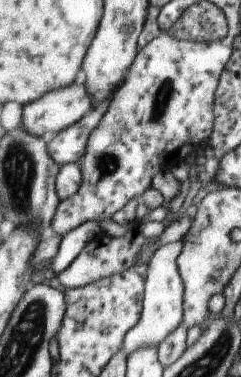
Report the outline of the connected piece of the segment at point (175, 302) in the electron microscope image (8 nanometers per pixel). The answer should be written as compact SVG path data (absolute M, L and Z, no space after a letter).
M182 241L165 243L153 251L145 271L143 311L139 323L135 325L123 339L123 352L130 354L137 348L151 346L155 348L165 336L172 332L182 318L182 281L176 268L176 257L181 253Z

